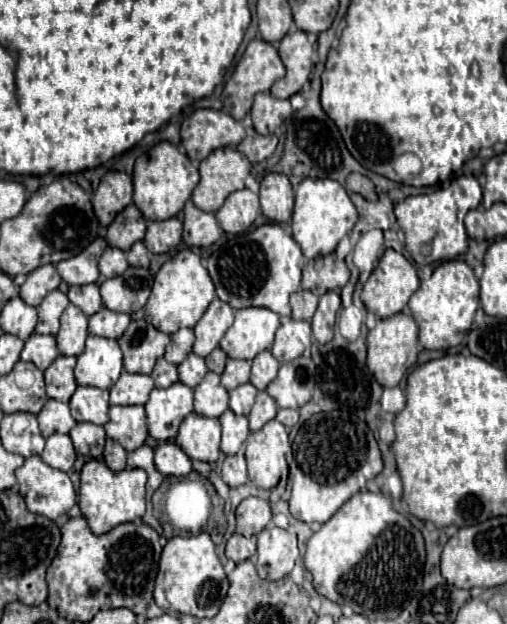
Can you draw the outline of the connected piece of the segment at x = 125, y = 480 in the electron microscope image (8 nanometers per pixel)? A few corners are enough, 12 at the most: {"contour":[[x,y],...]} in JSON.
{"contour":[[81,469],[79,507],[95,535],[143,517],[143,469]]}

